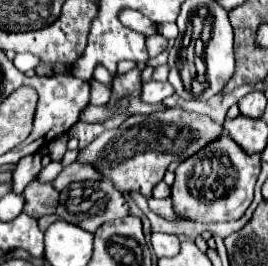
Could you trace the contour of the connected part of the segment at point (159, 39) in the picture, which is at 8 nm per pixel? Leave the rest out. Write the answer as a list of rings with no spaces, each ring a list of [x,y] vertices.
[[[154,33],[154,35],[146,37],[146,49],[148,49],[150,59],[156,57],[156,55],[160,55],[166,49],[166,45],[168,45],[168,41],[160,33]]]

